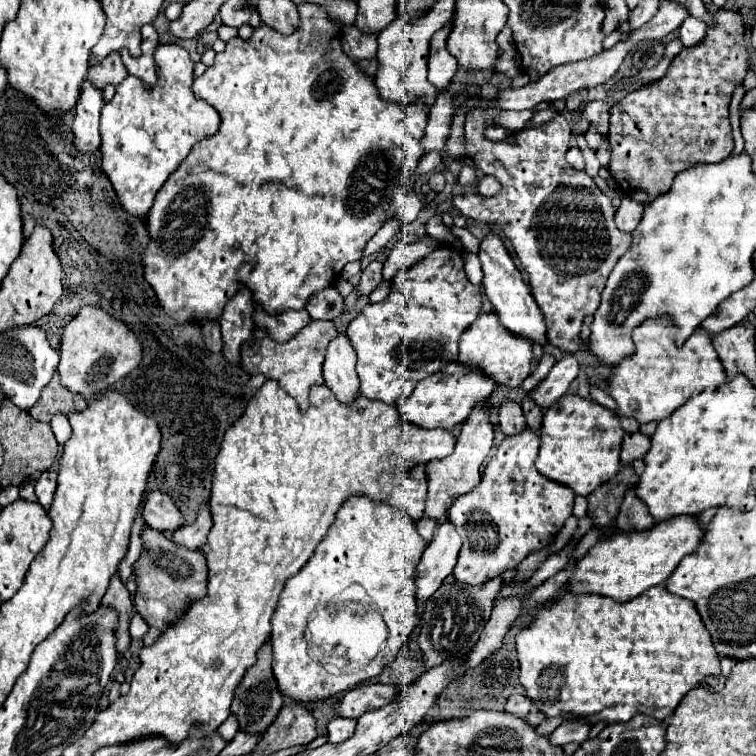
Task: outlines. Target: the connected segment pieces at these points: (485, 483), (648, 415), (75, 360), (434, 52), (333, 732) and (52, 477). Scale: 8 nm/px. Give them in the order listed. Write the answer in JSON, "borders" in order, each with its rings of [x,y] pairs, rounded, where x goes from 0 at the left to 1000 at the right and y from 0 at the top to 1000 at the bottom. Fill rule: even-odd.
{"borders":[[[[694,566],[689,574],[668,577],[668,582],[657,593],[657,601],[652,603],[652,608],[642,616],[634,643],[628,643],[623,651],[604,659],[604,664],[594,672],[594,688],[604,696],[604,704],[612,712],[612,725],[607,730],[604,749],[599,754],[599,762],[604,765],[604,770],[639,772],[639,770],[665,759],[668,754],[681,751],[697,733],[721,722],[724,712],[731,709],[747,693],[747,688],[755,683],[758,659],[761,659],[758,648],[753,648],[750,643],[742,643],[739,638],[737,640],[726,638],[726,632],[721,632],[708,619],[713,587],[716,587],[713,571],[700,569],[700,566]]],[[[874,418],[851,426],[837,437],[840,466],[827,471],[816,484],[808,487],[803,505],[806,524],[816,532],[821,550],[835,550],[845,561],[861,556],[877,556],[903,537],[914,524],[930,516],[946,516],[962,503],[959,487],[943,463],[940,444],[935,437],[922,434],[903,458],[893,455],[896,431],[885,426],[885,418]]],[[[110,405],[104,415],[83,437],[78,479],[81,508],[112,524],[112,529],[123,529],[126,524],[136,521],[147,508],[152,508],[157,500],[179,489],[187,474],[189,458],[165,426],[149,421],[134,405]]],[[[594,32],[581,40],[570,53],[570,74],[567,74],[567,108],[575,116],[586,116],[586,108],[597,108],[604,79],[589,63],[589,50],[594,45]]],[[[446,947],[446,950],[440,950],[438,955],[435,955],[435,960],[433,960],[433,966],[435,966],[435,981],[454,981],[454,979],[459,979],[462,974],[467,974],[467,968],[470,968],[470,950],[451,950],[451,947]]],[[[67,619],[62,624],[57,624],[46,640],[46,653],[49,653],[49,661],[57,672],[65,672],[67,669],[67,661],[73,656],[73,648],[75,648],[75,624]]]]}

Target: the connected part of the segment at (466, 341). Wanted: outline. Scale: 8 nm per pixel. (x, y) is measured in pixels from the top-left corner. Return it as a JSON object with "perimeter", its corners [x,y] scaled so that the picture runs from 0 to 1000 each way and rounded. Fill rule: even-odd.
{"perimeter":[[[655,410],[636,413],[631,418],[631,423],[610,442],[607,474],[604,476],[610,481],[636,487],[657,508],[687,511],[702,492],[705,455],[697,447],[684,447],[681,442],[673,442],[673,437],[668,437],[668,431],[663,431],[663,423],[657,421]]]}

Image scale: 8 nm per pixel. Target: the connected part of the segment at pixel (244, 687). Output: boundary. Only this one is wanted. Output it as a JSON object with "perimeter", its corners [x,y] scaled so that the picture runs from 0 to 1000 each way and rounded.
{"perimeter":[[[351,849],[343,862],[340,862],[340,876],[324,889],[319,905],[311,913],[311,923],[306,931],[306,942],[313,944],[316,950],[316,963],[327,968],[351,968],[356,958],[364,952],[369,937],[374,934],[377,923],[372,913],[366,913],[366,902],[361,897],[361,862],[358,862],[358,849]]]}

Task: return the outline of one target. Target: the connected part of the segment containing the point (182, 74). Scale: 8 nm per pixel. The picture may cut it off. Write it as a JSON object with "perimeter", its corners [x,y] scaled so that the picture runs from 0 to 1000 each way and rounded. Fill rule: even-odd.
{"perimeter":[[[210,58],[205,66],[205,85],[210,93],[210,106],[208,114],[202,114],[202,119],[192,119],[192,114],[187,114],[184,103],[168,101],[157,114],[152,127],[136,140],[134,146],[134,212],[136,212],[136,225],[144,233],[160,272],[179,286],[194,286],[194,280],[202,272],[205,257],[210,254],[210,249],[216,246],[216,241],[221,238],[221,233],[247,209],[247,204],[253,201],[255,190],[263,188],[271,180],[279,180],[290,172],[292,156],[287,151],[287,146],[282,146],[282,140],[271,138],[271,132],[261,130],[255,124],[255,79],[250,74],[250,69],[237,61],[237,58]]]}

